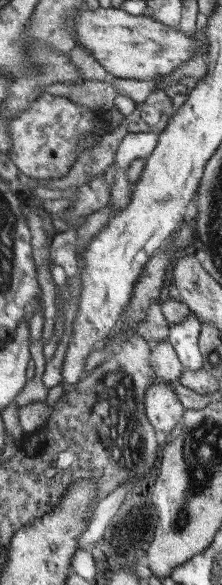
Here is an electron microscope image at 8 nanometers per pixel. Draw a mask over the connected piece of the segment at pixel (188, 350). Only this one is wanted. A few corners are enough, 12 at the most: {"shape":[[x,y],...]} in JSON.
{"shape":[[193,312],[170,325],[167,341],[184,369],[202,367],[201,321]]}

